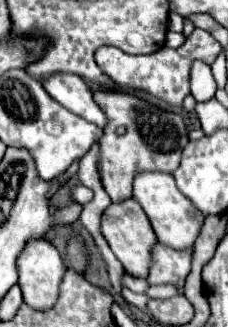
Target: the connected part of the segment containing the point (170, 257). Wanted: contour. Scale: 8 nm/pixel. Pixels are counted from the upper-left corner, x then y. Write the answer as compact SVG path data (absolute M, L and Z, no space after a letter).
M158 242L154 246L154 264L150 268L148 282L152 286L164 284L164 282L182 286L190 272L190 260L192 260L192 250L178 252L178 250L170 250Z

